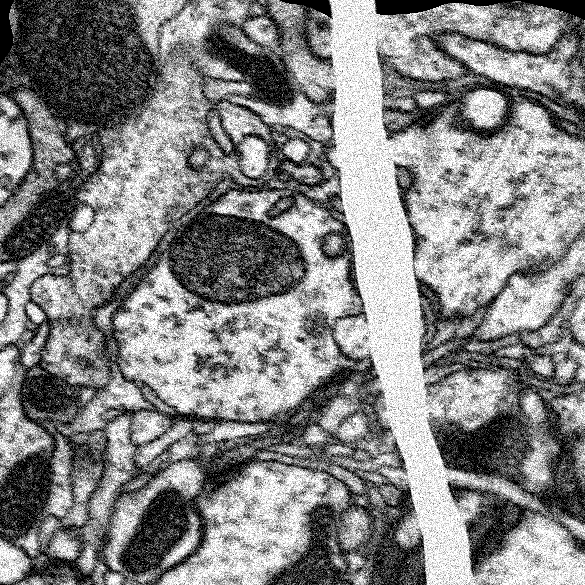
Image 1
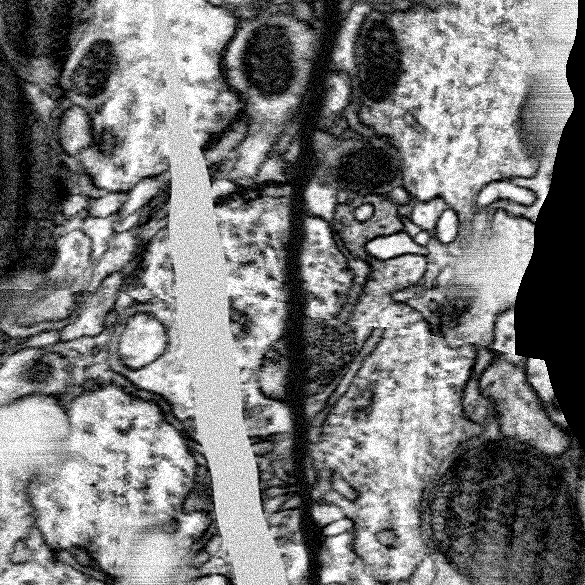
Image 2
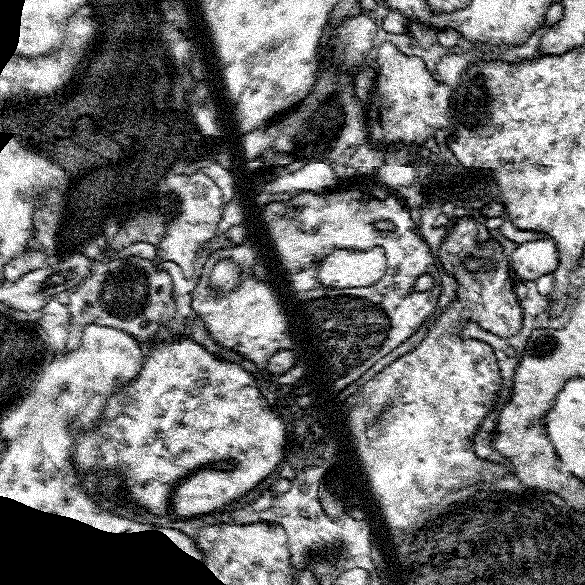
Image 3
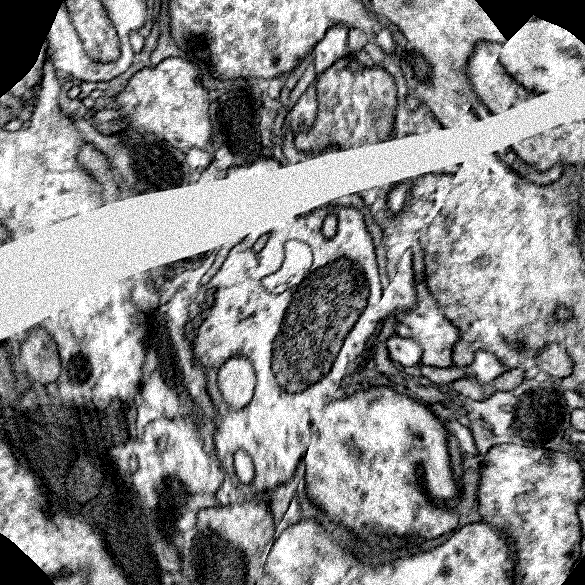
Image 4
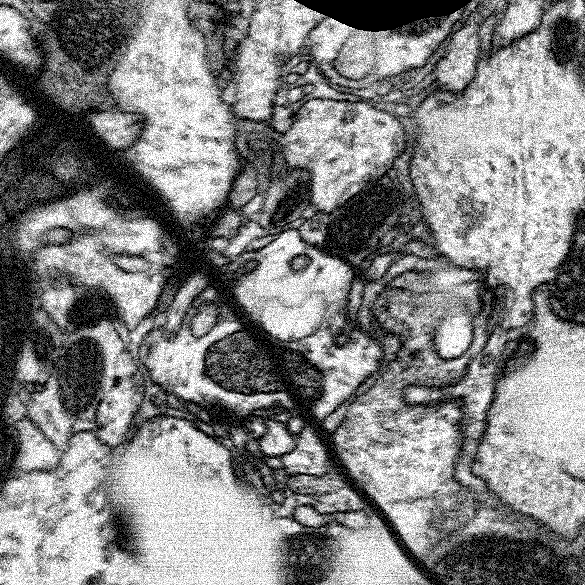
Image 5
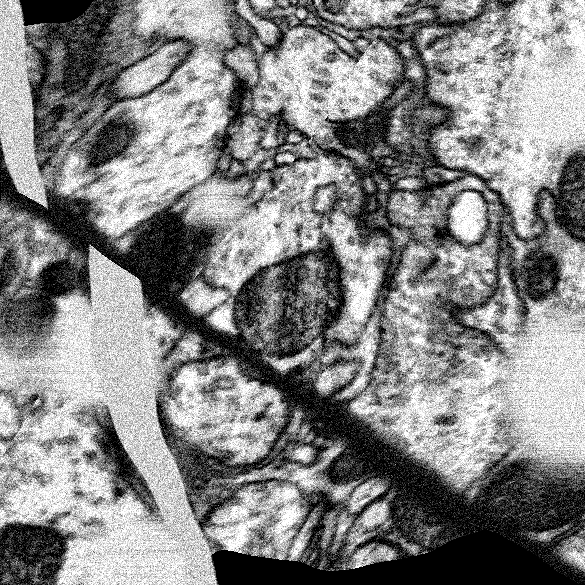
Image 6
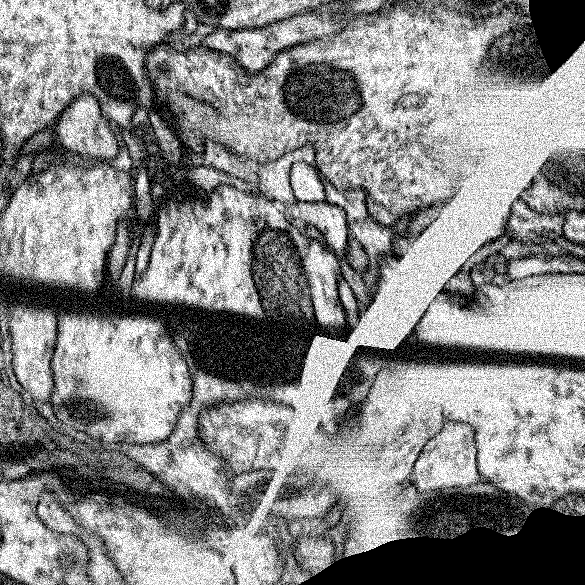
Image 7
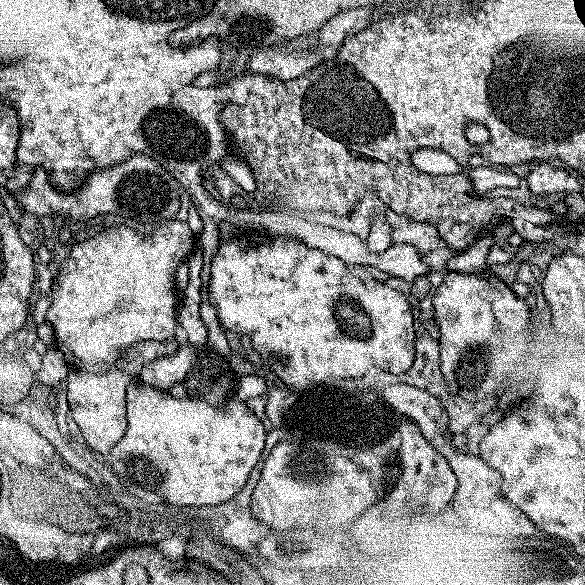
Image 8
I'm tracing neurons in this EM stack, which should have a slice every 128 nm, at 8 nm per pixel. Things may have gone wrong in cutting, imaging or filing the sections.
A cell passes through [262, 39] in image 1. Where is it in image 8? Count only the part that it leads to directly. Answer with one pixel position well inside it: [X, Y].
[542, 179]

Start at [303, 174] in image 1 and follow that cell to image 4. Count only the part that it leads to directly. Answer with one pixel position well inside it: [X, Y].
[405, 351]

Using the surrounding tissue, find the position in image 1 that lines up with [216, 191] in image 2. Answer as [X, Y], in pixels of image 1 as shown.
[254, 430]

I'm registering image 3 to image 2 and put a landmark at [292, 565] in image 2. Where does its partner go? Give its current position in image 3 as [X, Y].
[293, 531]

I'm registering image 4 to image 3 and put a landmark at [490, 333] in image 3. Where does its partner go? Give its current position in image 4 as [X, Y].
[386, 119]

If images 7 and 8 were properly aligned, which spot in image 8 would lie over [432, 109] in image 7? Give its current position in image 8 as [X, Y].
[442, 114]

